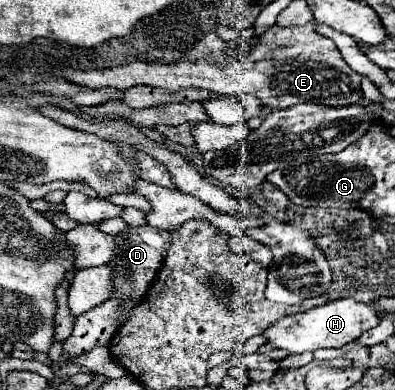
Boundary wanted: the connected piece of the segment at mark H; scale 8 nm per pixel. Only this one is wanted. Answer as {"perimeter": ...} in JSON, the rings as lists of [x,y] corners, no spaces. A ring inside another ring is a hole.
{"perimeter":[[[337,299],[329,301],[321,307],[309,309],[305,313],[289,315],[275,325],[271,325],[263,335],[269,339],[269,345],[277,349],[285,349],[289,353],[305,353],[323,347],[343,347],[355,339],[359,339],[365,331],[379,325],[379,313],[373,305],[361,303],[355,299]]]}

